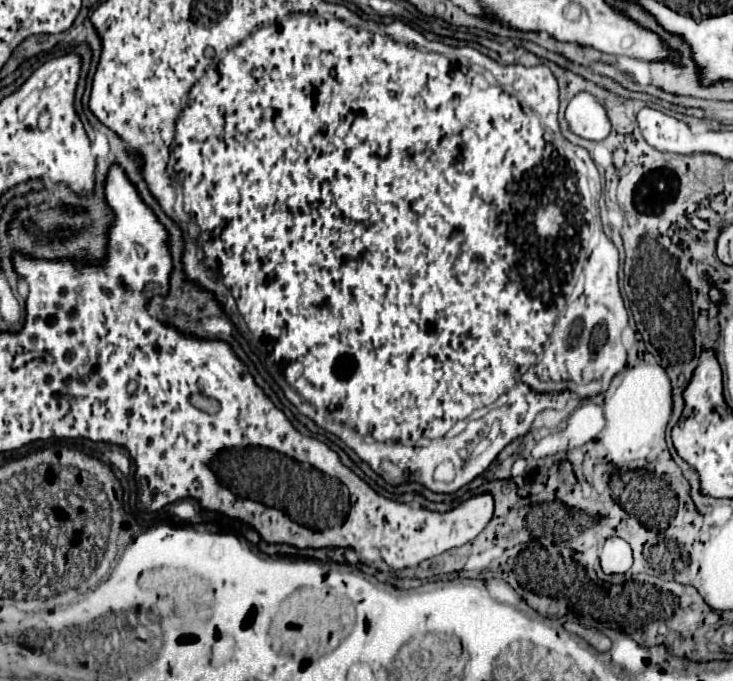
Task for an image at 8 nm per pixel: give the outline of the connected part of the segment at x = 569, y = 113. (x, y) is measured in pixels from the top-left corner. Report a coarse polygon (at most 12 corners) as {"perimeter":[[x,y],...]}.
{"perimeter":[[590,92],[566,108],[570,130],[600,142],[610,134],[608,114]]}

